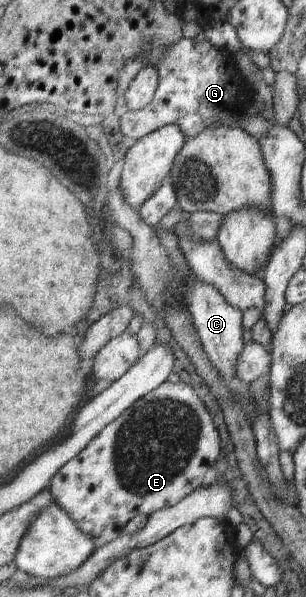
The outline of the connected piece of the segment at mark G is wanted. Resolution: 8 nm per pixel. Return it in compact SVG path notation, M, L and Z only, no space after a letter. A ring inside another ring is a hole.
M183 37L180 42L168 47L168 52L159 60L157 69L160 76L159 89L153 102L142 110L120 115L120 132L134 143L172 124L178 124L187 137L192 138L209 128L234 128L237 125L236 116L254 114L262 117L260 112L263 104L255 103L251 98L252 85L242 78L234 57L228 50L220 50L206 40L196 42ZM238 92L247 95L244 102L236 100Z

